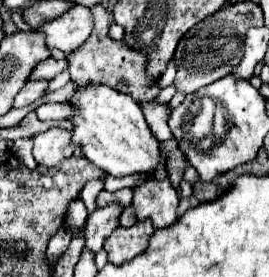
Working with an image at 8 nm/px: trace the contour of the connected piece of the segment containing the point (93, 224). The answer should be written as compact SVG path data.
M110 203L108 207L96 209L94 213L88 215L86 221L86 247L94 253L98 253L104 245L104 239L112 235L112 231L120 225L118 217L124 211L120 203Z

